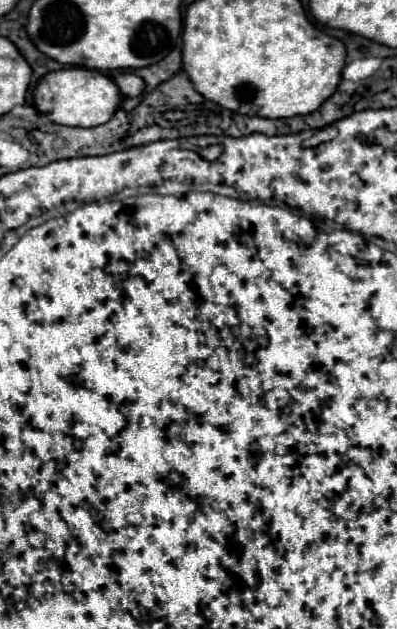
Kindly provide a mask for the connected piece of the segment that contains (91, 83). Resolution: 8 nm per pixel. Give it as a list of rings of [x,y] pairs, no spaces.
[[[67,68],[51,72],[43,76],[43,80],[35,90],[37,110],[45,114],[49,120],[63,126],[81,126],[81,128],[101,126],[113,118],[113,114],[121,106],[121,100],[123,96],[119,94],[119,88],[111,78],[87,68]]]

